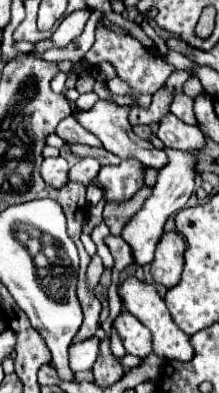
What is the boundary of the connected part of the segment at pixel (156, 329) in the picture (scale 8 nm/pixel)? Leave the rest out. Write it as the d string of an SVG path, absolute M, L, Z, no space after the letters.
M126 277L120 285L118 285L118 295L122 299L122 305L126 311L130 311L132 315L136 315L140 319L140 323L144 323L150 333L152 333L152 351L162 357L162 359L178 359L178 361L190 361L192 359L192 345L190 345L190 337L180 331L174 323L172 317L166 309L164 299L158 295L154 285L148 285L136 277Z

